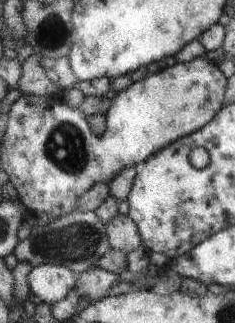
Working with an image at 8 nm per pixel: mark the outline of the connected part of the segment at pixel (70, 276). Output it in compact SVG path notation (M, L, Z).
M46 264L33 268L28 281L32 296L53 306L77 289L79 278L68 266Z

